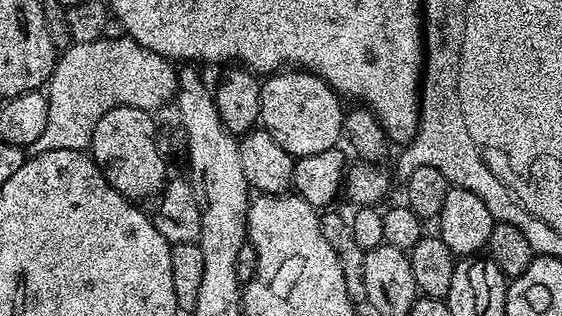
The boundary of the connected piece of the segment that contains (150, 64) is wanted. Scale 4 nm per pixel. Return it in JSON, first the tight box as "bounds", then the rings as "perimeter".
{"bounds":[25,35,179,157],"perimeter":[[[119,35],[116,38],[103,36],[86,43],[75,42],[59,53],[46,85],[46,128],[34,143],[25,145],[27,157],[37,157],[49,150],[87,151],[92,145],[94,127],[103,114],[122,105],[156,112],[175,99],[179,73],[173,63],[144,48],[132,37]]]}

